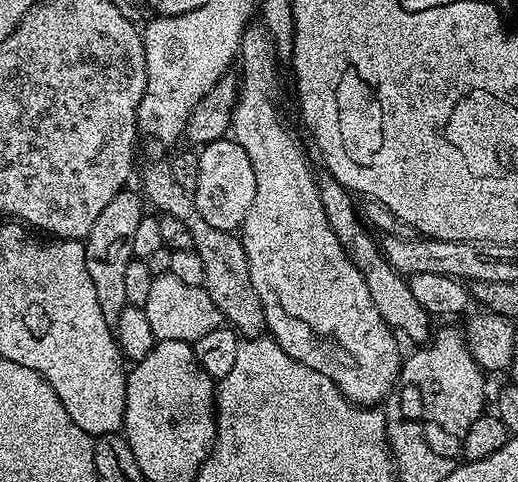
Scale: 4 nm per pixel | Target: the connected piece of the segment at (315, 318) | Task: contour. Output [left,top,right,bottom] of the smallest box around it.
[231,24,403,406]

